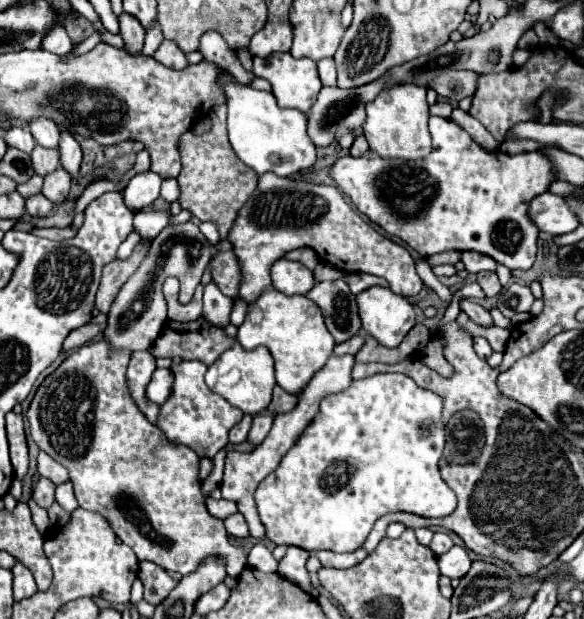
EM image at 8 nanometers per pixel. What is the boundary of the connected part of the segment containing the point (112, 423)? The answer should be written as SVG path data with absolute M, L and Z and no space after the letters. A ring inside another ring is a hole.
M106 340L86 344L72 352L50 376L44 378L34 394L26 412L30 436L40 450L48 452L68 468L78 506L100 512L110 522L116 536L136 552L138 560L152 560L164 570L174 570L184 576L194 572L206 556L220 554L226 558L228 574L236 578L246 566L246 552L228 542L224 520L212 516L206 508L208 496L202 492L202 482L198 478L198 454L184 444L170 442L162 436L164 432L150 424L138 410L126 384L128 360L130 352L114 352Z

